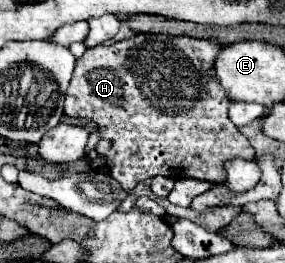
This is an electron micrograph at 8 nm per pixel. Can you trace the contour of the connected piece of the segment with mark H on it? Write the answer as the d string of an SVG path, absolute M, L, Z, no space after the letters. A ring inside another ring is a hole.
M134 34L128 40L122 42L114 42L114 44L102 44L102 46L94 46L88 48L84 52L82 58L78 58L76 68L74 68L74 76L70 80L68 92L66 92L66 104L64 104L64 114L70 118L88 118L92 122L98 124L98 130L102 132L102 140L98 142L96 150L98 154L102 154L108 160L110 166L110 174L114 178L118 178L118 182L122 182L124 190L132 190L138 182L148 180L150 176L170 176L170 178L198 178L198 180L208 180L212 184L224 184L226 182L226 170L224 164L228 160L234 158L242 158L242 160L254 160L254 148L250 146L248 138L230 122L228 118L228 106L232 104L232 100L226 96L224 88L218 84L218 78L214 76L214 60L216 56L222 52L222 44L218 46L218 42L214 40L204 40L204 38L190 38L190 36L170 36L170 34Z

